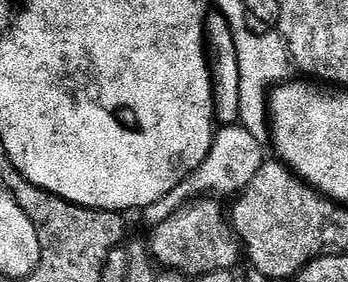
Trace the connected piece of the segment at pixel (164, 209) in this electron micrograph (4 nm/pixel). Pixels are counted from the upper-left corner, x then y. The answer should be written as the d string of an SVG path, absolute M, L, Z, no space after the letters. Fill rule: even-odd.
M239 124L220 127L216 131L215 141L211 144L205 162L201 162L199 171L195 173L193 179L173 186L173 190L169 190L169 194L165 194L165 198L157 198L157 202L153 202L153 206L142 209L141 216L143 216L144 222L148 226L165 222L165 218L169 218L177 210L181 210L193 200L200 199L201 194L218 194L223 197L229 195L230 192L232 194L242 192L249 182L253 182L257 170L261 170L261 166L265 163L263 152L265 152L265 145L257 142Z

